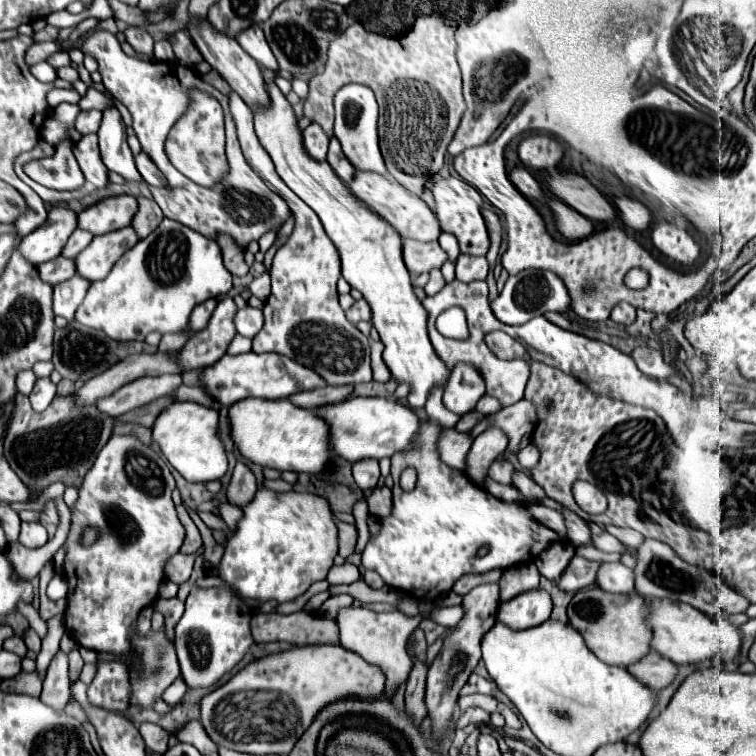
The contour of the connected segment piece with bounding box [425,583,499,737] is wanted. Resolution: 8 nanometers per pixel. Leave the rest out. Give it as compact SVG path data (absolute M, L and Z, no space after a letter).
M489 583L489 585L479 585L475 589L471 589L465 597L463 597L463 607L465 607L465 617L459 621L457 629L445 639L441 653L435 657L435 661L429 667L427 673L427 709L429 715L433 719L435 737L443 737L443 731L449 725L451 713L453 713L453 705L459 697L459 689L467 683L471 671L475 669L475 665L481 659L481 649L479 649L479 641L481 635L485 631L491 629L491 625L497 619L497 605L499 605L499 585L497 583Z

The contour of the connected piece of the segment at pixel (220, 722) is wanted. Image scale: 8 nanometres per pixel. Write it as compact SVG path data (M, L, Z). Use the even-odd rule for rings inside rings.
M305 645L249 663L223 687L201 699L201 723L221 747L251 755L287 755L315 713L347 695L379 695L385 675L339 645Z

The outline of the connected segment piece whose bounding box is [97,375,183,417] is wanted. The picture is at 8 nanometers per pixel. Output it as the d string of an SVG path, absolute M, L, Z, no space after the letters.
M159 375L159 377L135 379L133 383L121 387L121 391L115 391L115 395L101 399L97 403L97 409L101 413L107 413L109 417L119 417L127 411L151 403L153 399L173 395L175 389L181 385L183 385L181 375Z

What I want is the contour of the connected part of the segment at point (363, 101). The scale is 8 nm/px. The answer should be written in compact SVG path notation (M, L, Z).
M349 83L335 93L335 137L339 139L345 157L351 161L351 165L357 171L371 171L371 173L389 177L389 171L385 167L385 161L379 149L377 115L379 115L379 107L369 87Z

